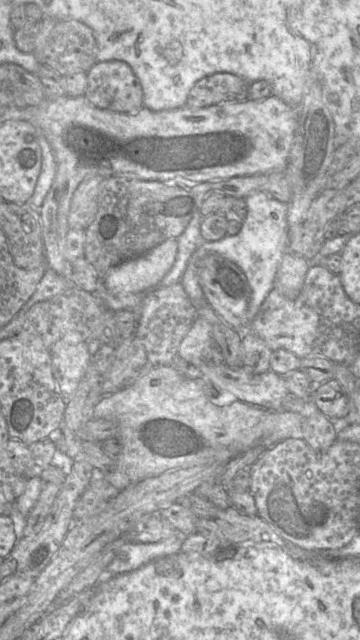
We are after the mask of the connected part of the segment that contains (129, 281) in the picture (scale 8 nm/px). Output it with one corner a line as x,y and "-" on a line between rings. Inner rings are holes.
172,238
141,256
123,261
104,277
107,291
114,296
151,292
172,268
177,250
177,239

